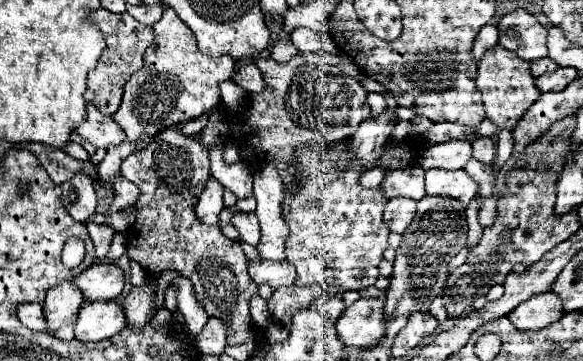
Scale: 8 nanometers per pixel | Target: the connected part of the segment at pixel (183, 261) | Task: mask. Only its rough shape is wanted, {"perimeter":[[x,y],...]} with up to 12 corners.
{"perimeter":[[166,127],[120,173],[138,185],[126,253],[174,267],[228,345],[252,329],[246,255],[192,213],[200,135]]}

